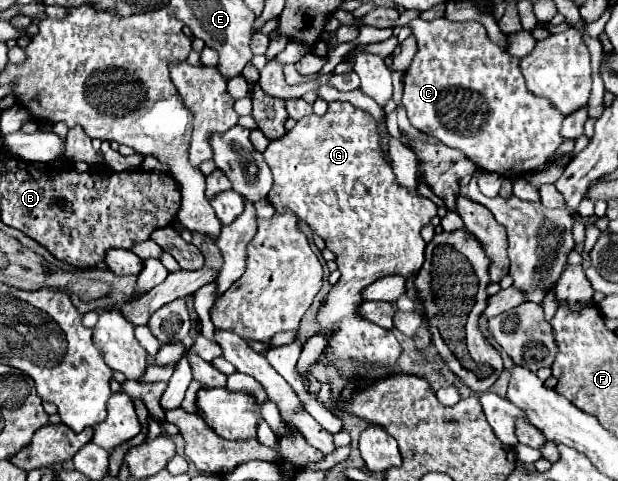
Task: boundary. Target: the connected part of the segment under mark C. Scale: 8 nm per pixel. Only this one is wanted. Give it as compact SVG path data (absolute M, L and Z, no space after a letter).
M417 18L411 22L411 28L419 50L405 70L403 106L407 110L409 122L415 128L437 138L449 148L461 150L479 168L495 172L503 178L515 178L517 174L525 176L527 172L549 162L551 154L563 142L561 122L565 116L551 104L551 100L539 98L527 90L519 68L519 58L491 42L483 24L479 22L453 22L449 18L427 22Z

